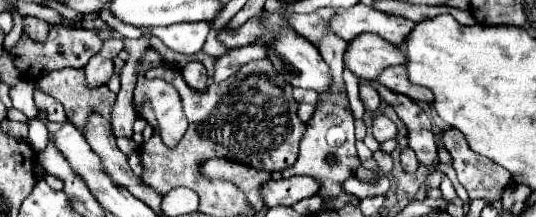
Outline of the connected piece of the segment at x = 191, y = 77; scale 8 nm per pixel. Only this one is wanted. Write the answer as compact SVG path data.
M198 61L188 63L188 65L182 69L182 77L184 77L186 83L188 83L192 89L196 89L196 91L206 91L206 87L208 87L208 85L206 85L208 73L206 73L204 65L198 63Z

